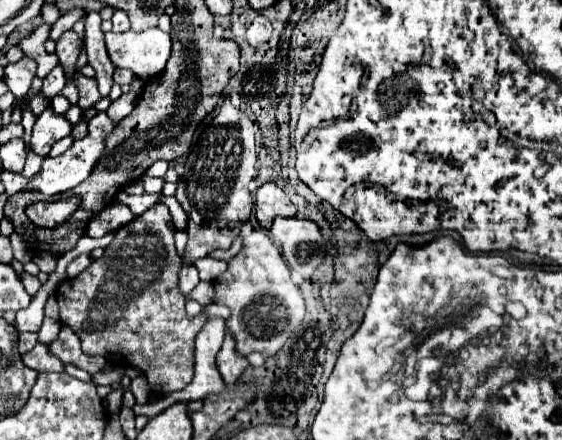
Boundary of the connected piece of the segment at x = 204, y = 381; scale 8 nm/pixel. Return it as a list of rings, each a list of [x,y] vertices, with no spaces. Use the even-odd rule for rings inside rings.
[[[207,315],[207,325],[201,329],[201,333],[197,335],[197,341],[195,341],[195,377],[193,377],[193,381],[191,381],[185,389],[181,389],[181,391],[177,391],[177,393],[160,397],[154,404],[135,404],[132,407],[135,416],[146,415],[149,418],[153,418],[155,415],[161,413],[161,411],[167,409],[167,407],[173,405],[173,403],[177,403],[177,401],[197,401],[197,399],[205,399],[205,397],[211,395],[211,393],[221,393],[221,391],[225,391],[227,385],[225,385],[223,377],[219,375],[217,365],[215,365],[215,357],[217,357],[217,353],[219,353],[219,349],[221,349],[223,335],[225,335],[225,319],[221,319],[221,317],[209,317],[209,315]]]

